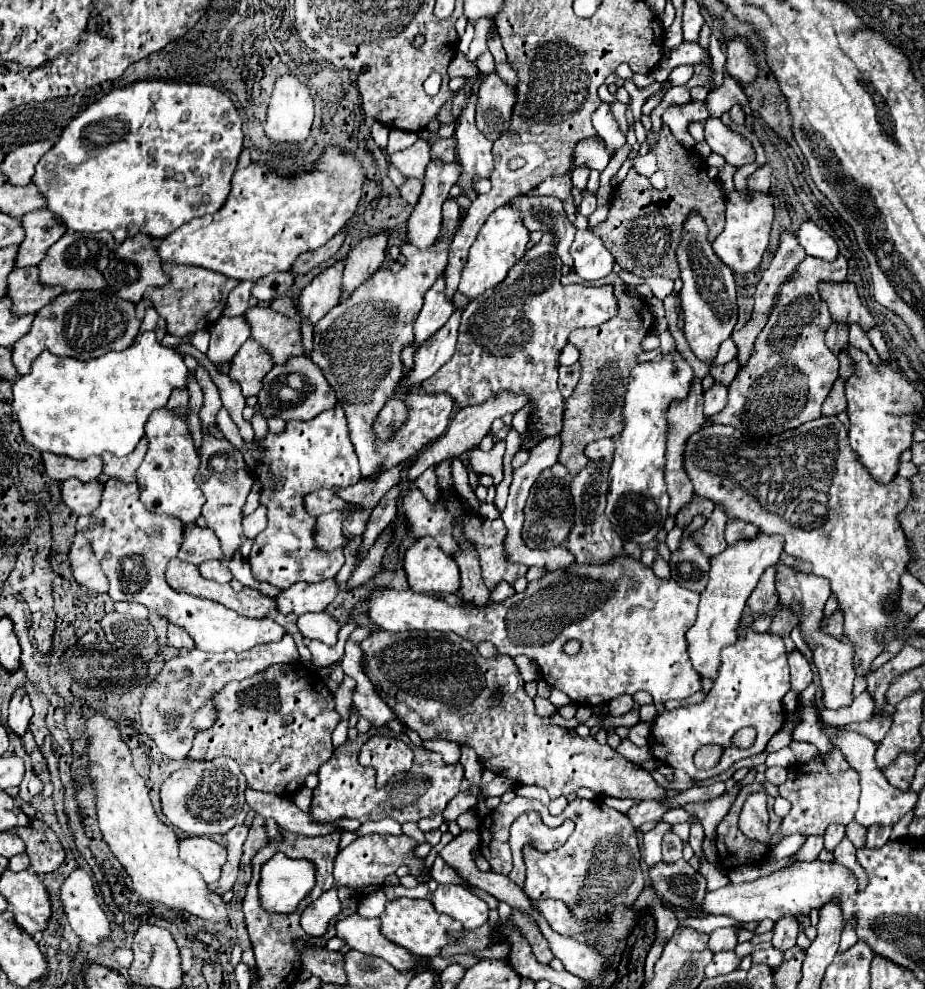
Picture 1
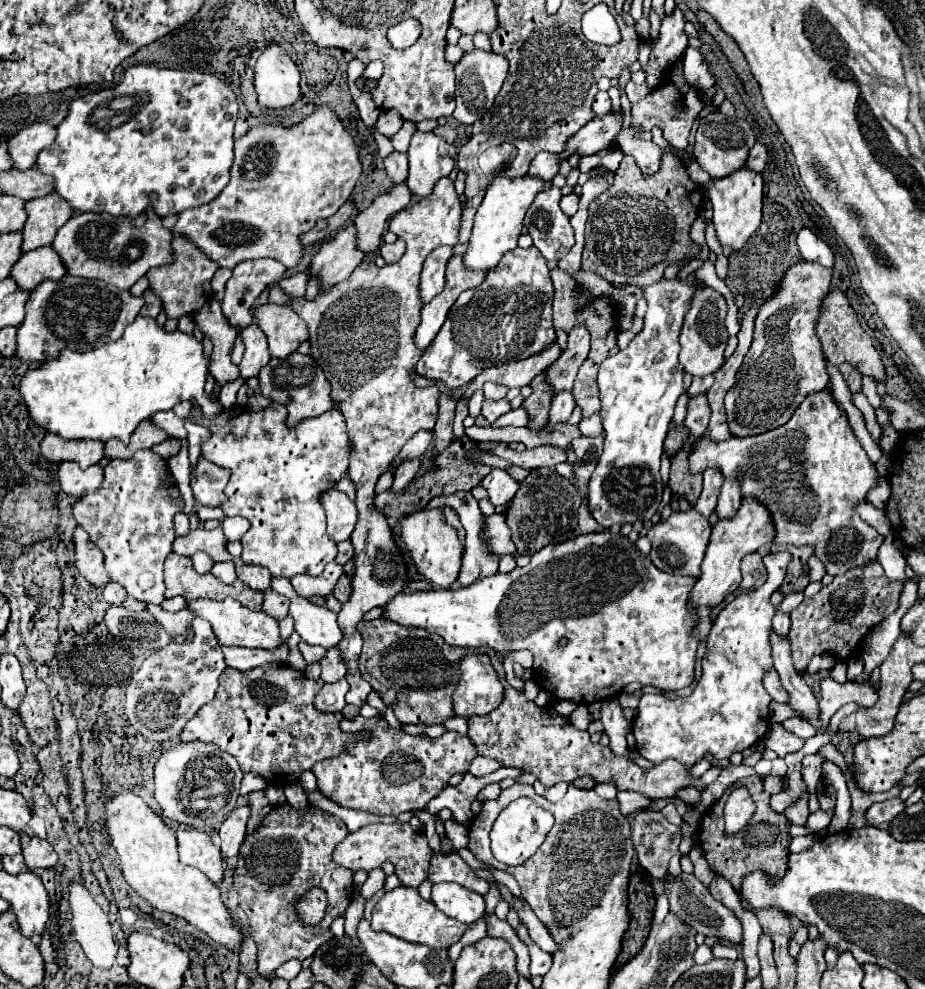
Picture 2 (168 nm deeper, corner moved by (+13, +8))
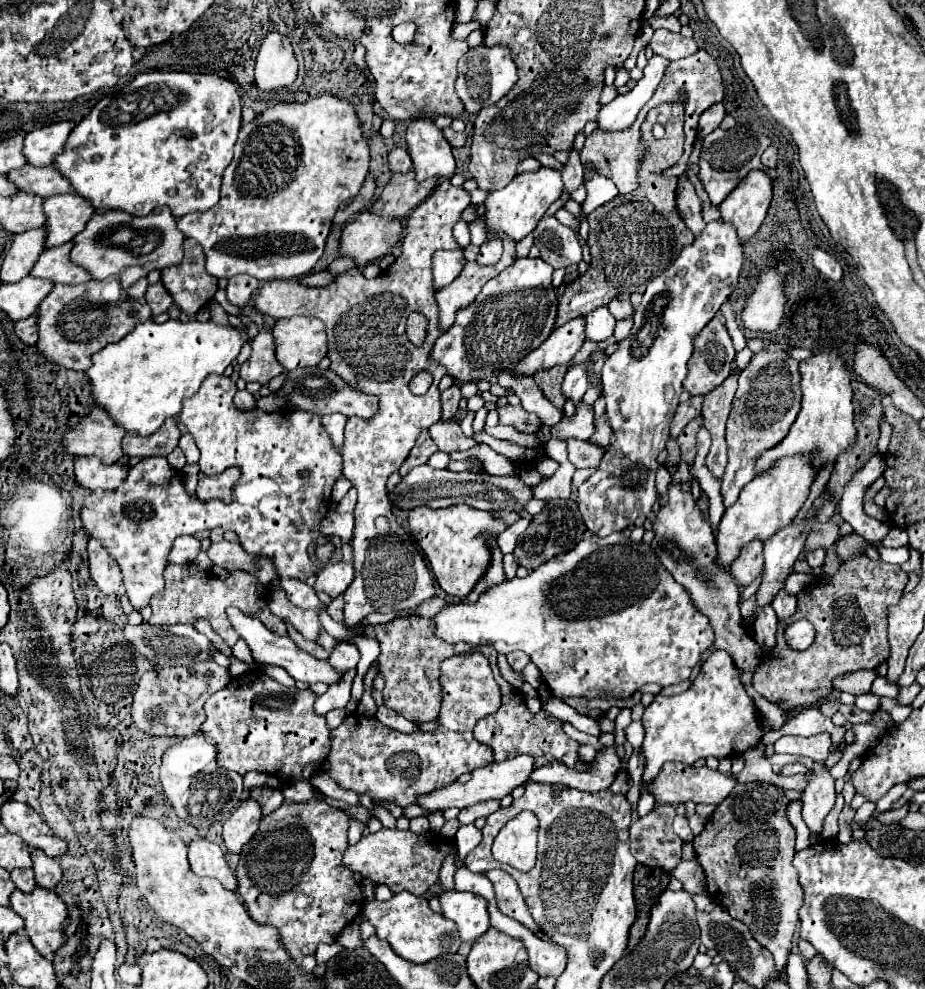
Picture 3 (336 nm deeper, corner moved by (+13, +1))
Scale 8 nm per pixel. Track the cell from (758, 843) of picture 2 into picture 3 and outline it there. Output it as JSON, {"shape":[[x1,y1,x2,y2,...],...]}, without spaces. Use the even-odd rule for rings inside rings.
{"shape":[[736,784,732,794,726,796,722,804,716,806,712,818,706,822,704,830,694,838,694,850,700,866,706,874,708,894,714,896,718,904,724,904,728,914,736,920,748,924,752,936,772,952,776,970,786,970,786,960,792,948,792,936,798,922,798,910,802,904,802,888,798,884,798,872,792,866,794,856,794,828,786,818,784,792,770,784]]}

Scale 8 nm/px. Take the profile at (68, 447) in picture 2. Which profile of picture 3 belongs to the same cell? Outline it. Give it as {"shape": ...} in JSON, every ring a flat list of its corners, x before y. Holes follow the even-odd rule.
{"shape":[[92,408,72,430,64,432,62,444,72,456,96,456,102,464,114,464,122,458,122,436,124,432,120,432,120,428,112,428,112,424,104,420,100,408]]}

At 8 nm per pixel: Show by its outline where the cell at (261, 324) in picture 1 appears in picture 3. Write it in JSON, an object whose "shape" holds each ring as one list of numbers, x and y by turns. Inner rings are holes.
{"shape":[[282,318,272,328,276,360,286,368,316,366,326,356,324,324,316,318]]}

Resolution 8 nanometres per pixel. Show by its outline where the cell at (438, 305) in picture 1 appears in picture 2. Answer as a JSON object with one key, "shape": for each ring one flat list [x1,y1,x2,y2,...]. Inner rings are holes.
{"shape":[[436,247,424,261,424,269,422,269,422,281,420,281,420,297,424,303,432,301,446,283,444,271,446,271,446,263,452,257,452,247]]}

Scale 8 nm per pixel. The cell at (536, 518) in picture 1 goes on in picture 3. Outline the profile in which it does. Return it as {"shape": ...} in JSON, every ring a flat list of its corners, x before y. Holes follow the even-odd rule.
{"shape":[[556,498,556,500,546,500,546,506,542,512,538,512,536,516,532,516,530,526,526,528,526,532,520,536,518,546,514,548,514,556,516,562,528,570,538,568,544,560,550,560,556,554,568,552,572,550,584,536,586,526,582,522,578,504,574,498],[552,504,552,506,550,506]]}

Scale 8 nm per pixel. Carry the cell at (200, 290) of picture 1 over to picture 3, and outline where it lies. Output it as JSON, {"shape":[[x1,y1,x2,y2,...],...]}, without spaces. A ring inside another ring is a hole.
{"shape":[[184,240,184,260,178,266,168,266,162,270,162,284,170,292,174,304,184,312,186,316,194,316,198,310,202,310,216,294,218,280,210,276,204,268,204,252,196,240]]}

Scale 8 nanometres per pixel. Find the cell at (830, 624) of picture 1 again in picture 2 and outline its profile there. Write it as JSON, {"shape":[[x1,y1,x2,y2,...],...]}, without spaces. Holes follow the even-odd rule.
{"shape":[[872,561,872,565,848,569,848,573,834,577,834,581,828,587,822,587,814,597,804,597,804,601,790,613,792,625,788,639,792,641,794,669,804,673,810,659,822,653,830,653,840,661,860,655,862,643,870,629,896,611,902,585,904,581,888,579,882,565]]}

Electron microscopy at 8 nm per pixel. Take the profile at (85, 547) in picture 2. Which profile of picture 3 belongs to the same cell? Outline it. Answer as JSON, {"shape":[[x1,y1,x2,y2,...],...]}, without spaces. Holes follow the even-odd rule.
{"shape":[[96,538,88,540,88,564,90,564,90,578,104,594,114,594,120,588,122,584,120,568,116,560,112,560,108,552,104,552,104,546]]}

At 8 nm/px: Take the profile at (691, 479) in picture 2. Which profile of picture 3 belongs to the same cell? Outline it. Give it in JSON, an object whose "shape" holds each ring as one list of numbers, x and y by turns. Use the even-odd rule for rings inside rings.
{"shape":[[696,418,676,438,676,442,680,446,680,458,684,462,688,462,688,466,692,466,694,456,696,456,696,432,698,432,700,426,702,426,702,418]]}

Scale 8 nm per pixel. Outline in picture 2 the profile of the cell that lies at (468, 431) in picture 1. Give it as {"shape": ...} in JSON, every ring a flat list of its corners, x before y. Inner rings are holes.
{"shape":[[552,343,550,349,544,349,544,353,538,353,536,357,528,357,524,361,514,361,508,365,498,365,492,369,484,369,480,377,468,383,464,397,468,399,476,389,482,389,486,381,494,381,498,385,508,385,508,387,524,387,530,385,530,381,546,371,558,357,562,355,562,347,558,343]]}

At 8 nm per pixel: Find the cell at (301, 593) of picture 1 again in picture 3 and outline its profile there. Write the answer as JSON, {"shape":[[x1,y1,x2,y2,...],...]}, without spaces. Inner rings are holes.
{"shape":[[342,560,342,562,330,564,324,572,320,572,312,580,312,588,318,592,326,592,330,598,336,598,348,588,348,584,352,582,352,576,354,576,352,562]]}

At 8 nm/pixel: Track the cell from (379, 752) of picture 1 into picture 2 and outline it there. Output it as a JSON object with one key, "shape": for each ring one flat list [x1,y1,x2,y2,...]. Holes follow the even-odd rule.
{"shape":[[266,663,248,673,228,667,220,675,216,697,184,727,180,741,214,743,230,753,244,773,260,773,270,785,280,785,282,777,282,787,286,787,296,783,302,771,320,759,336,757,358,739,340,731,334,713,322,713,314,707,314,695,322,685,320,679,312,681,286,663]]}

